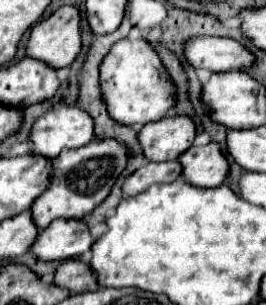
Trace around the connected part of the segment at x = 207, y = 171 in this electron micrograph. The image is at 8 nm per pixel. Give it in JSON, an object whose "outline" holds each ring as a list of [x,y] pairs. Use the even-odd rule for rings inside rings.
{"outline":[[[209,142],[205,146],[191,146],[179,158],[187,182],[201,188],[221,186],[229,176],[227,156],[219,150],[219,142]]]}

